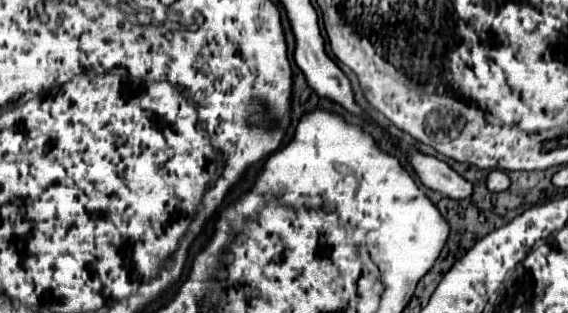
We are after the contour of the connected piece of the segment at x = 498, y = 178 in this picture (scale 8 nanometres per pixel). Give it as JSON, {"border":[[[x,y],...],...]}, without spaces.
{"border":[[[493,170],[487,176],[487,190],[489,192],[503,192],[503,190],[509,188],[509,184],[511,184],[509,176],[505,172],[501,172],[501,170]]]}

